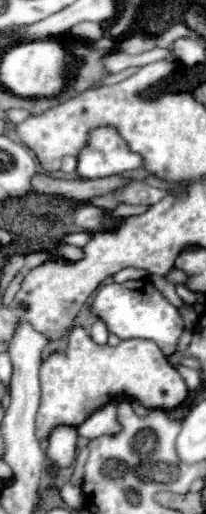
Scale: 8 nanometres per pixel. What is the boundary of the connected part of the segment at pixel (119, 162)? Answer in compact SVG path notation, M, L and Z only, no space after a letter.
M112 127L90 131L88 145L78 155L78 175L100 179L142 167L142 155L128 151L128 145Z

